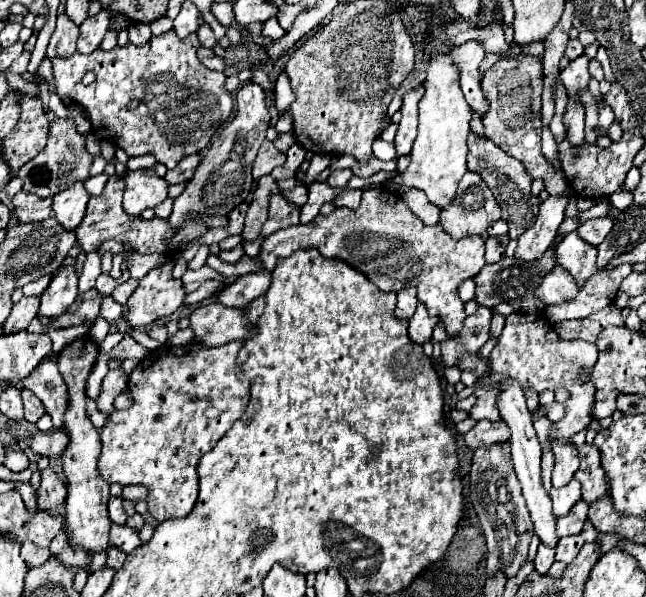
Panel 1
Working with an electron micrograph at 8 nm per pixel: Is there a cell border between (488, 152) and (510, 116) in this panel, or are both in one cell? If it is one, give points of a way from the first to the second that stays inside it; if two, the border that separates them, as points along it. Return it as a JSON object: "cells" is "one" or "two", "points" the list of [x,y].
{"cells":"two","points":[[486,137],[490,138],[497,146],[503,148],[507,154],[520,160],[527,169],[527,174],[532,179]]}

